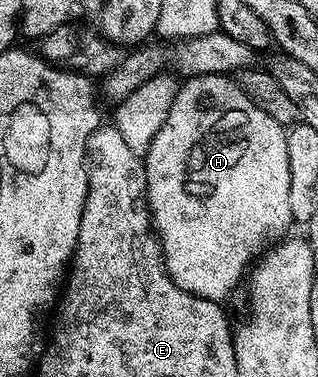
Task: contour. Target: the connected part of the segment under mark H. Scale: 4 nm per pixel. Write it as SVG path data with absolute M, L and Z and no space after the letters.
M220 73L187 78L177 88L174 104L170 106L170 111L166 115L166 123L162 123L162 131L158 131L158 135L154 135L142 160L148 199L148 216L152 219L155 240L158 245L160 241L160 249L164 252L165 266L163 265L163 268L166 270L168 278L178 287L182 287L182 291L193 293L202 299L223 302L224 297L230 296L232 288L239 283L240 276L242 276L242 281L253 262L265 250L277 244L289 232L289 230L287 231L288 224L293 224L294 218L290 211L290 165L286 163L285 126L274 123L274 119L270 119L270 115L266 115L266 111L254 107L254 103L250 103L250 99L231 76Z

